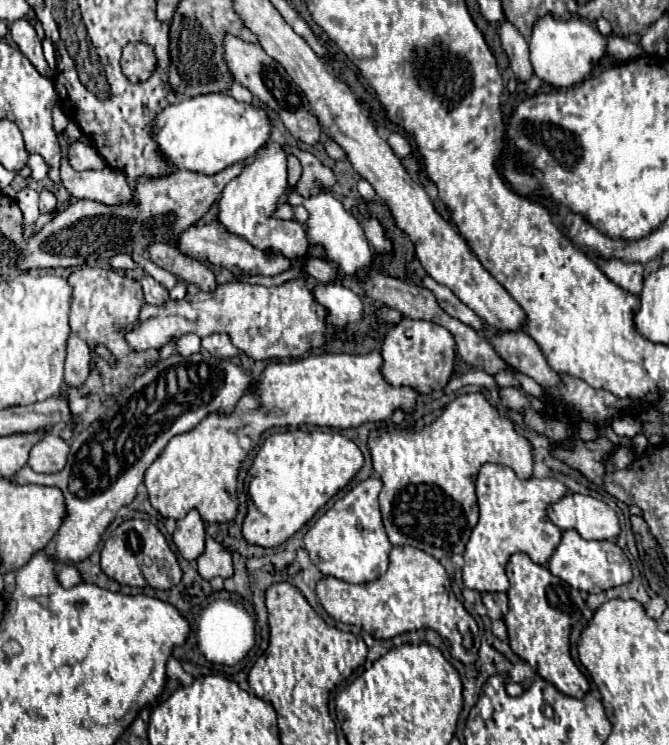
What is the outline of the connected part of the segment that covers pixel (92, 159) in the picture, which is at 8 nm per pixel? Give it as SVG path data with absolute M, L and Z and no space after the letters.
M66 135L62 141L62 147L68 149L68 159L70 165L76 169L102 169L104 167L104 159L98 155L98 151L94 147L88 147L80 141L76 141L72 147L66 145Z

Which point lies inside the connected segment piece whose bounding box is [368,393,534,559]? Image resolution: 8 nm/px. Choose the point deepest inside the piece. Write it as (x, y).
(428, 501)

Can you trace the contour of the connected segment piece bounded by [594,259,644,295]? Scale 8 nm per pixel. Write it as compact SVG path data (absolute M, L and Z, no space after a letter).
M594 259L594 261L624 291L634 293L634 295L642 291L644 267L640 263L624 263L618 259Z

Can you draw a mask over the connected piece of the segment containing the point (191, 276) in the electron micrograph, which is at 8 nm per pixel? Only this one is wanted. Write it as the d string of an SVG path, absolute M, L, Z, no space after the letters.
M154 243L150 249L150 261L158 267L174 273L180 281L196 285L200 291L214 291L218 287L214 273L204 263L184 255L180 249L168 247L166 243Z

